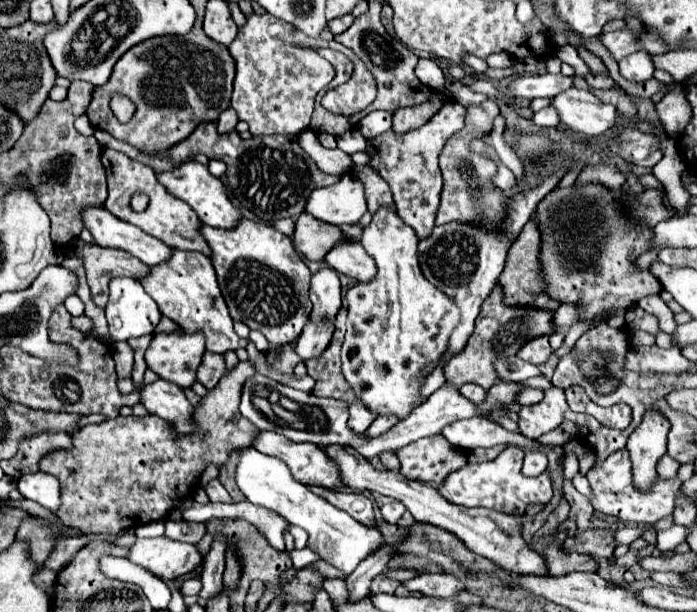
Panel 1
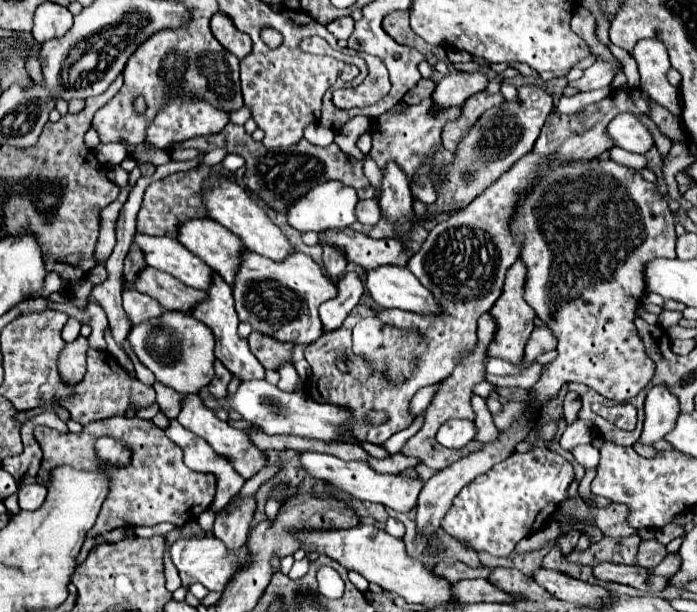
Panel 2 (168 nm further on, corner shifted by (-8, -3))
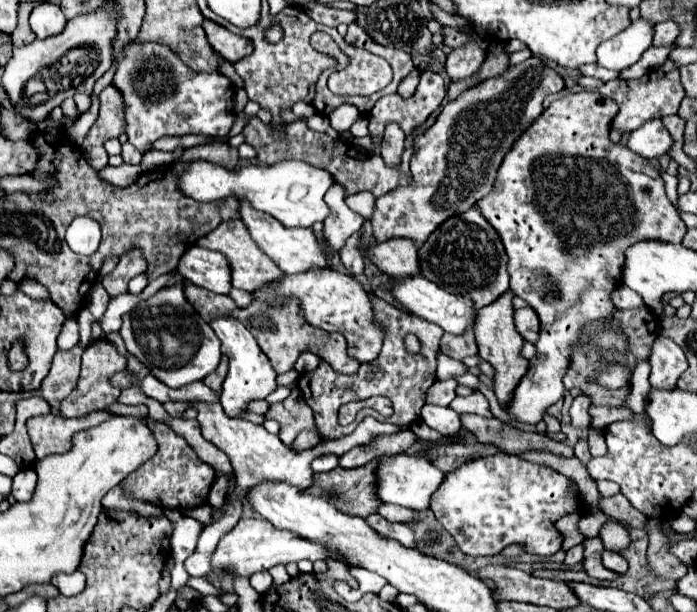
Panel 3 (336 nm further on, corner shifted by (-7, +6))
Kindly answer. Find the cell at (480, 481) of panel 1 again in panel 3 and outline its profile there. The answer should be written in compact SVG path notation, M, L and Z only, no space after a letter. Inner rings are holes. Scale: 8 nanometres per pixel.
M496 453L496 455L476 459L472 463L466 463L456 471L448 473L444 483L432 495L430 509L434 511L442 527L452 533L460 551L466 555L472 555L472 557L498 555L506 545L522 543L526 545L528 553L548 557L560 549L560 537L554 529L556 519L560 519L568 511L580 511L580 503L570 493L570 481L562 473L554 471L552 467L526 461L518 455Z

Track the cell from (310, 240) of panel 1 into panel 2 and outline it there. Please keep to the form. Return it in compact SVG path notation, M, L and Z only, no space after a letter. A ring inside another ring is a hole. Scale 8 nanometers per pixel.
M327 230L321 232L321 242L329 242L347 254L347 260L359 264L365 270L373 270L377 266L407 266L411 252L405 250L401 240L383 238L373 240L367 234L357 230Z

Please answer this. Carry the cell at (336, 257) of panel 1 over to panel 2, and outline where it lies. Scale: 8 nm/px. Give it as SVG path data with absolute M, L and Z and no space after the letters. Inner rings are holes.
M379 266L369 270L367 288L381 308L401 308L421 316L437 316L443 312L431 290L427 290L407 268Z

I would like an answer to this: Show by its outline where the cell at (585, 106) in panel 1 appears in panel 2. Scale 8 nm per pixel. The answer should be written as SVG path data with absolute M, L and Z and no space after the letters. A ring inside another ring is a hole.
M619 114L607 126L607 134L609 134L609 138L613 138L617 142L617 146L621 146L627 152L647 154L655 146L653 134L633 114Z

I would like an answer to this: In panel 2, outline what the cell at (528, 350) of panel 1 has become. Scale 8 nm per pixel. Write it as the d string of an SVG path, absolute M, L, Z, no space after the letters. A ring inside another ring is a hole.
M535 326L531 338L525 344L525 362L527 364L533 362L539 354L553 350L555 344L557 344L557 340L553 338L553 334L545 326Z

